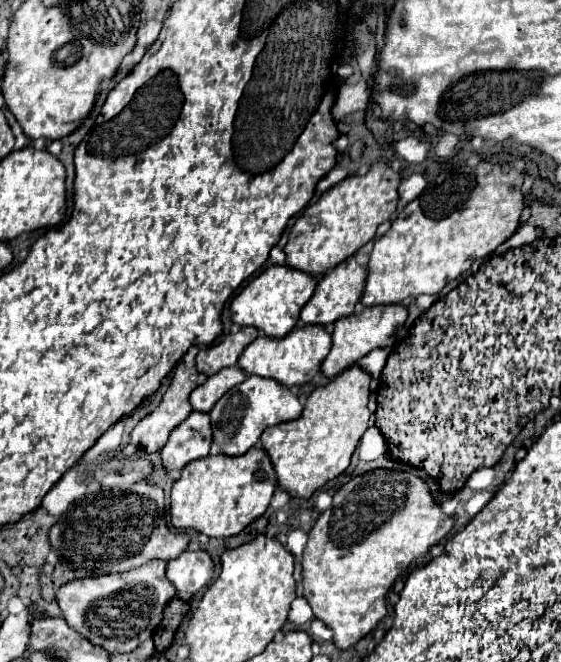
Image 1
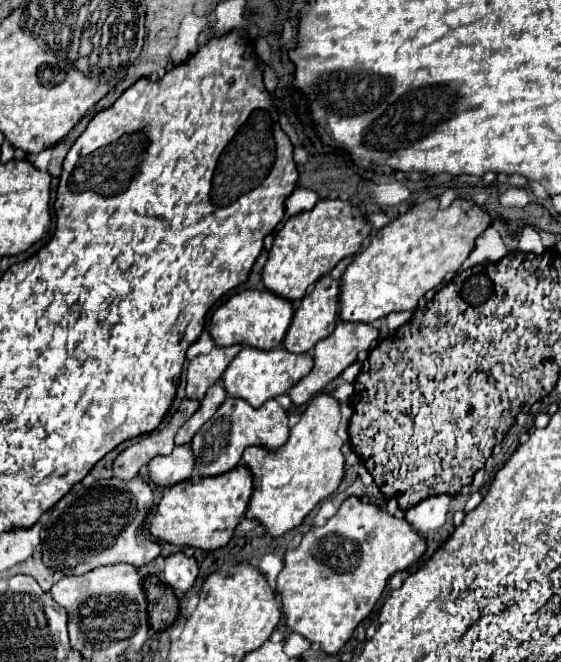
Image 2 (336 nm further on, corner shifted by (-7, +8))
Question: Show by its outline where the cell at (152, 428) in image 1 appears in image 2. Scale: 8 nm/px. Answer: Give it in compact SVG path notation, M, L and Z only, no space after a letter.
M185 399L179 405L179 411L169 419L165 429L157 429L143 437L141 441L129 445L119 457L113 461L113 477L119 477L123 481L133 479L143 465L147 465L149 459L157 455L169 455L173 451L173 437L179 431L179 427L199 409L199 401Z

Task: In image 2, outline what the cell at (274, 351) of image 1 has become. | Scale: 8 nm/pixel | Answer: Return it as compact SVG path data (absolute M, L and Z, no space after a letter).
M243 347L235 359L229 363L227 371L223 373L221 381L229 397L245 399L253 407L261 407L265 401L275 399L283 393L287 393L301 377L305 377L313 367L313 359L309 353L293 355L285 349L273 349L273 351L261 351L253 347Z

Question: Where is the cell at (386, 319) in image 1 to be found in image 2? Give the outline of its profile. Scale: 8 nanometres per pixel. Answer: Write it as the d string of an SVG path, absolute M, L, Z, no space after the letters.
M339 323L335 327L335 331L325 337L323 341L319 341L313 351L311 351L311 357L313 357L313 369L307 377L303 377L287 395L291 397L291 403L295 407L301 407L305 405L313 395L321 393L323 387L327 383L331 383L335 377L339 377L343 373L343 369L347 369L351 363L355 363L359 359L359 355L365 355L369 349L371 349L371 343L377 341L379 337L379 331L373 329L371 325L367 323Z

